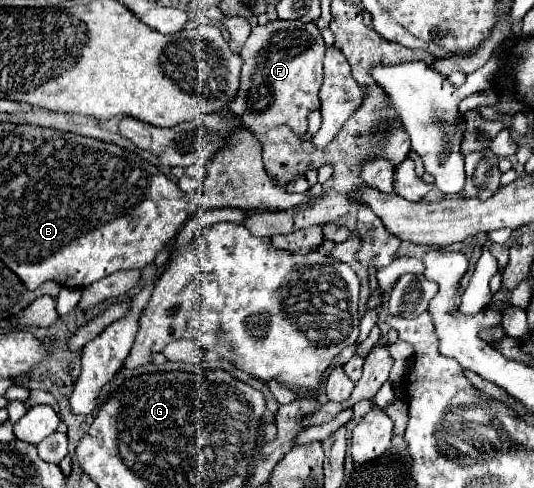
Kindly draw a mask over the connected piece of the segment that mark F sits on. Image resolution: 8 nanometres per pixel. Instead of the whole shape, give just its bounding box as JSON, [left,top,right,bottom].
[230,19,326,135]

